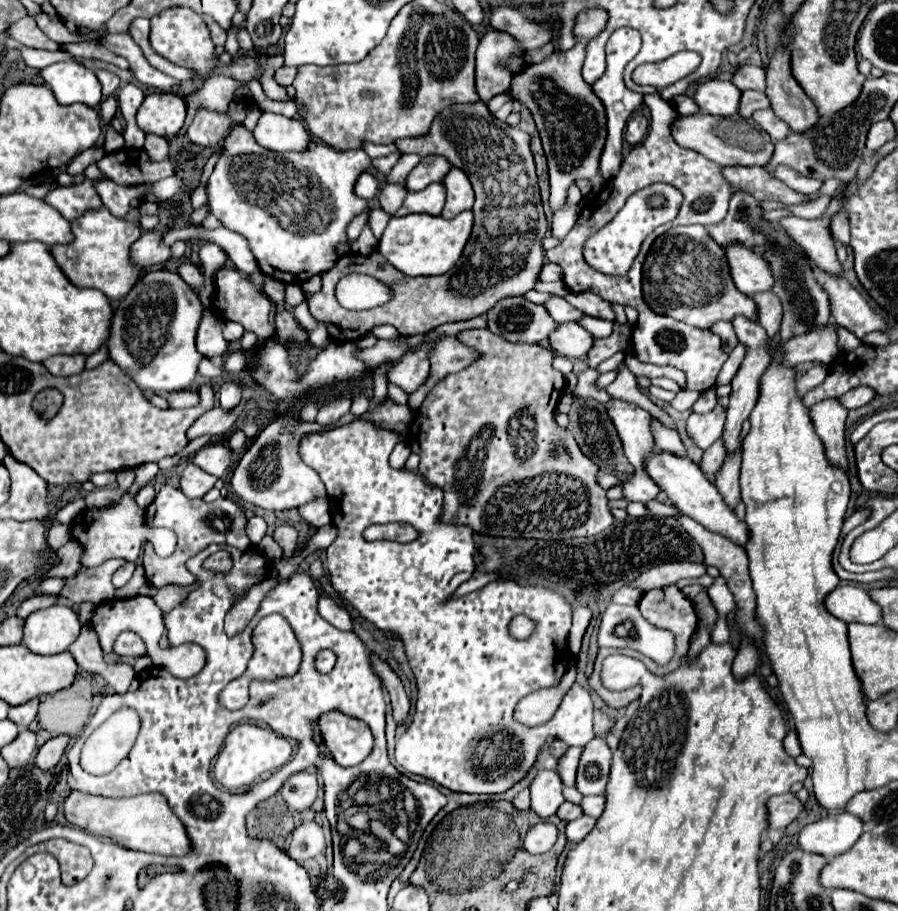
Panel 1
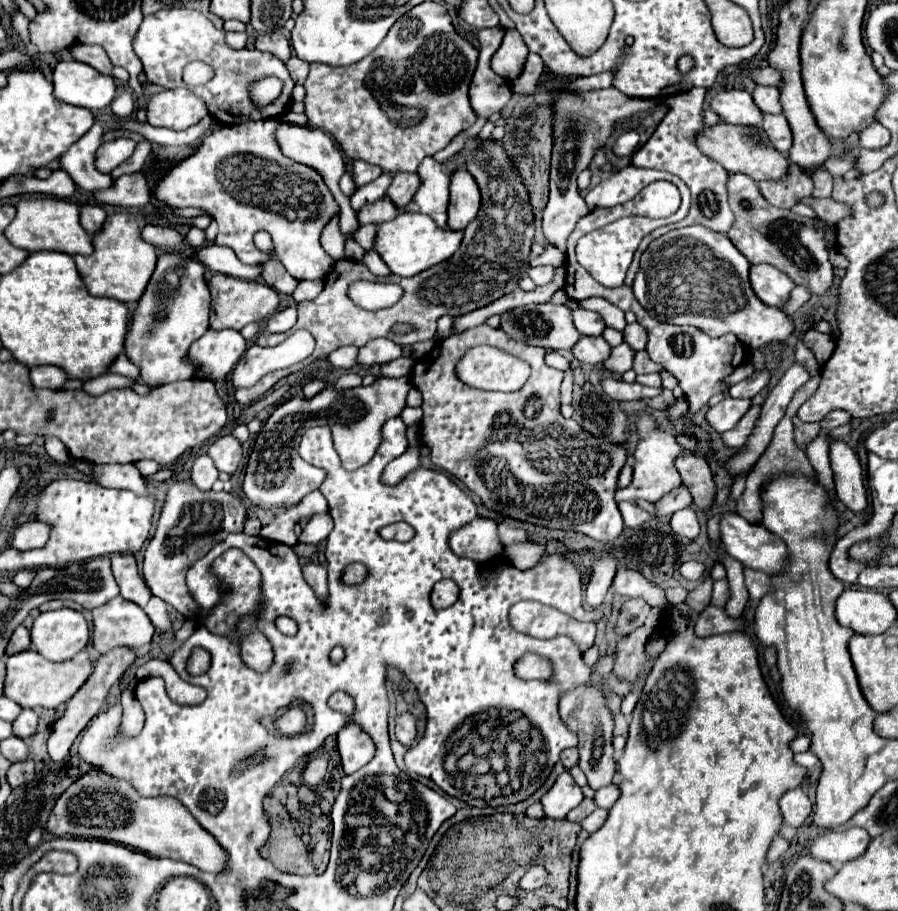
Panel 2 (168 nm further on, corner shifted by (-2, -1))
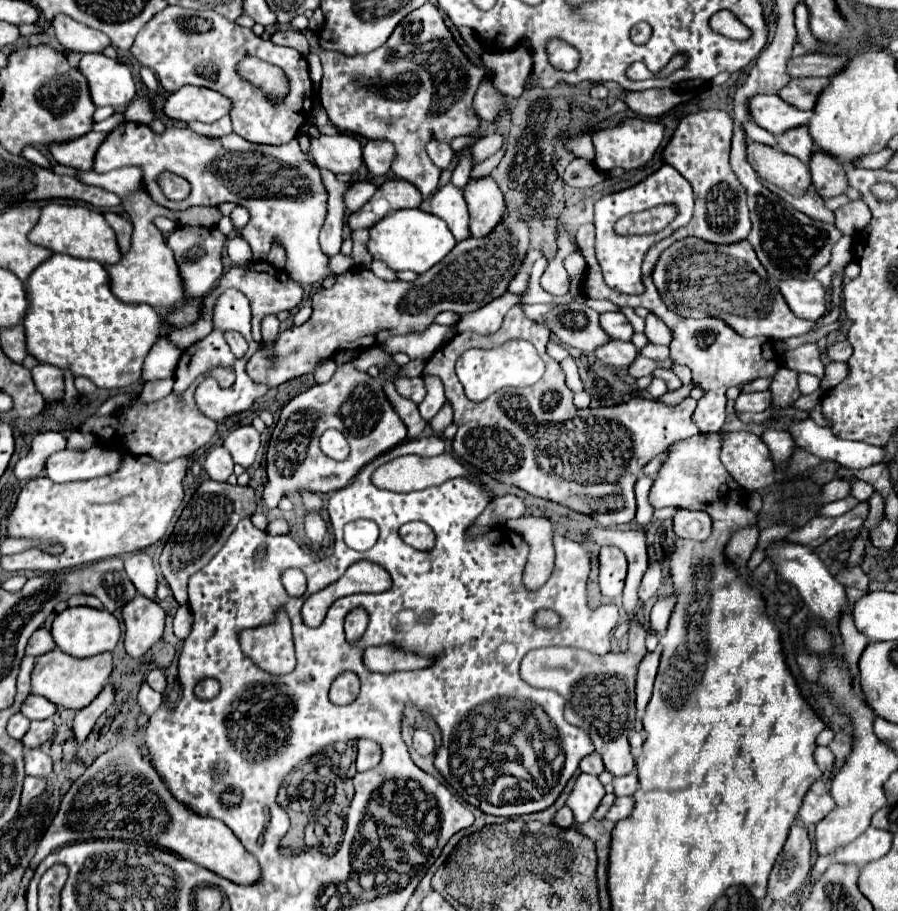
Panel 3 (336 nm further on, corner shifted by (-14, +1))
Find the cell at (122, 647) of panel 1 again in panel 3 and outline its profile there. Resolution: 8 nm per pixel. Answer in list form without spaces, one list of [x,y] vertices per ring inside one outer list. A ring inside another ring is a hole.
[[[106,684],[102,694],[96,696],[96,700],[86,706],[84,710],[80,710],[74,718],[74,734],[76,734],[76,740],[82,744],[86,740],[86,736],[90,734],[90,730],[94,728],[98,716],[112,704],[112,698],[114,698],[114,692],[112,692],[112,686]]]

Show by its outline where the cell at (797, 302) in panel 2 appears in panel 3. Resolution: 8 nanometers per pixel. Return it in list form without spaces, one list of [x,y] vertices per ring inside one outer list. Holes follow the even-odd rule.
[[[842,236],[840,242],[832,250],[830,262],[816,274],[816,278],[824,284],[824,288],[830,288],[834,276],[842,276],[846,264],[854,260],[854,240],[850,236]]]

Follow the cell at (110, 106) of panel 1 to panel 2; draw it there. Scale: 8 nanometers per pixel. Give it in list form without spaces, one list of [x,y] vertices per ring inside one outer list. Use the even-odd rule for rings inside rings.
[[[94,124],[78,144],[74,144],[62,158],[62,168],[74,178],[74,182],[86,192],[108,190],[114,186],[114,178],[110,174],[100,174],[94,166],[94,152],[100,146],[104,128]]]

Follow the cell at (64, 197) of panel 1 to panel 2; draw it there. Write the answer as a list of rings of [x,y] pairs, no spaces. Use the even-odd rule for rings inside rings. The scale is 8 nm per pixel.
[[[84,204],[80,208],[80,224],[88,234],[98,232],[104,218],[106,218],[106,210],[102,206],[98,208],[98,204]]]

